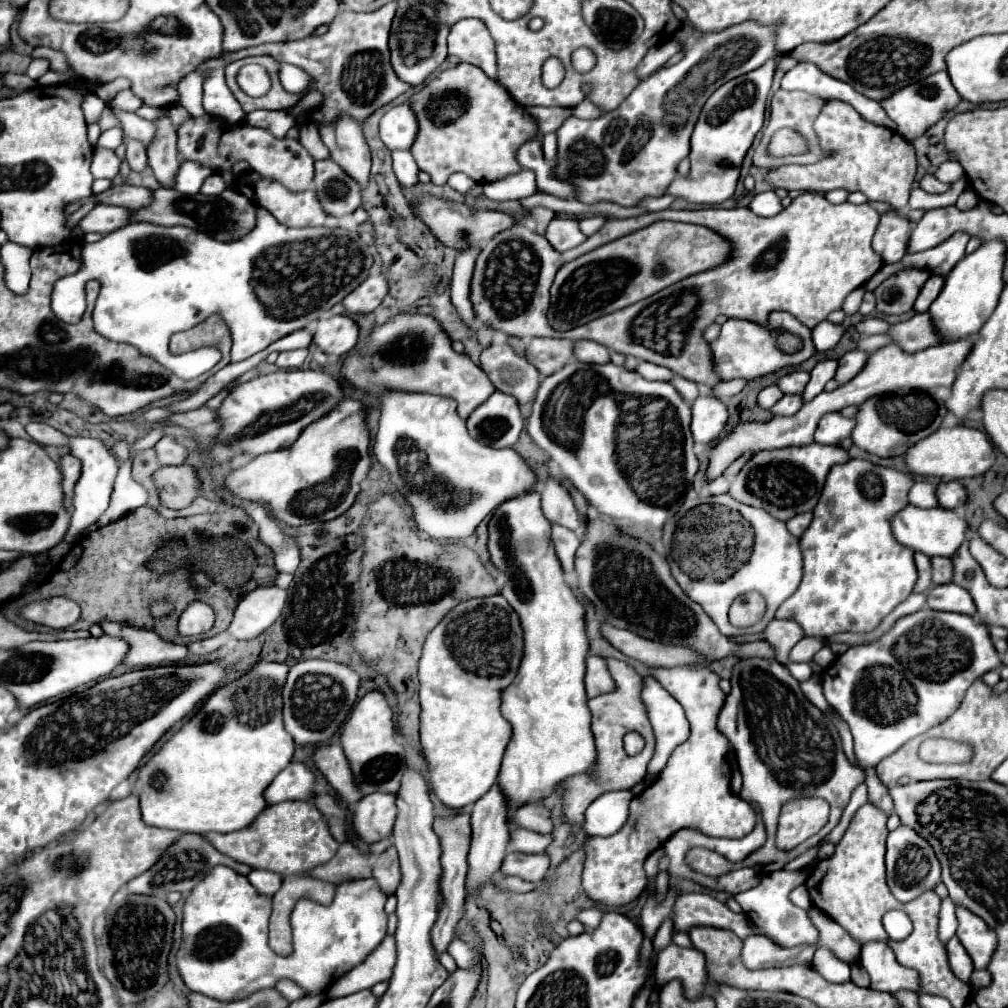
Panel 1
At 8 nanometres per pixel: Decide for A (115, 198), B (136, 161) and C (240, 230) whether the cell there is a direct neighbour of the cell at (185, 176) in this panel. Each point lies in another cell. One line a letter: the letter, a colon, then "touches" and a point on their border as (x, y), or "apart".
A: apart
B: apart
C: touches (183, 193)

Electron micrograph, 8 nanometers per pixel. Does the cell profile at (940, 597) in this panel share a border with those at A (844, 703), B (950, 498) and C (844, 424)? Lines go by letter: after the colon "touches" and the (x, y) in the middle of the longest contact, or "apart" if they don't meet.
A: touches (951, 611)
B: apart
C: apart

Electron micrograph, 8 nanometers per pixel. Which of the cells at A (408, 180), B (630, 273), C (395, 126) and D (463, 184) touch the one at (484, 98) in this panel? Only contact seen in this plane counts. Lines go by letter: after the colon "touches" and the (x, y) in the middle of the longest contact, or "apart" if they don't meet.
A: touches (414, 160)
B: apart
C: touches (415, 123)
D: touches (465, 173)

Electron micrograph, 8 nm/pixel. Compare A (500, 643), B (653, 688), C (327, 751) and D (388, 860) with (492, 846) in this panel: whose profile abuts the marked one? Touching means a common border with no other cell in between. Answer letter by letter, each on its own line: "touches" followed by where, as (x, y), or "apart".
A: touches (482, 795)
B: apart
C: apart
D: apart

